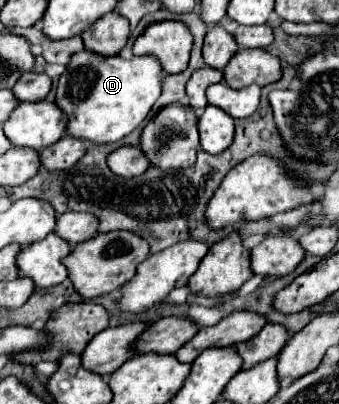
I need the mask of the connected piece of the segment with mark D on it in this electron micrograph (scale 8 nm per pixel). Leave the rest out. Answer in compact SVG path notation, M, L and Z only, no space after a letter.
M90 50L74 54L72 60L68 62L66 72L60 76L58 90L56 90L56 104L68 116L66 134L72 134L82 140L98 142L98 144L116 142L116 140L128 136L138 124L142 124L142 120L148 116L154 102L160 98L162 82L164 82L162 74L164 74L164 70L154 56L134 56L130 60L124 60L122 56L106 58L106 56L94 54Z

